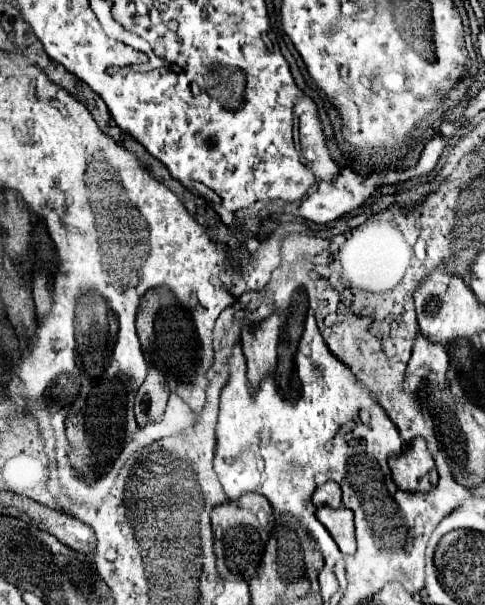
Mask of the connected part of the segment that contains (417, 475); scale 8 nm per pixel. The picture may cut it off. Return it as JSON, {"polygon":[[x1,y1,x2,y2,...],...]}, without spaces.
{"polygon":[[423,438,405,446,399,458,391,458,389,468,393,482,403,492,427,494,437,484,437,468]]}

